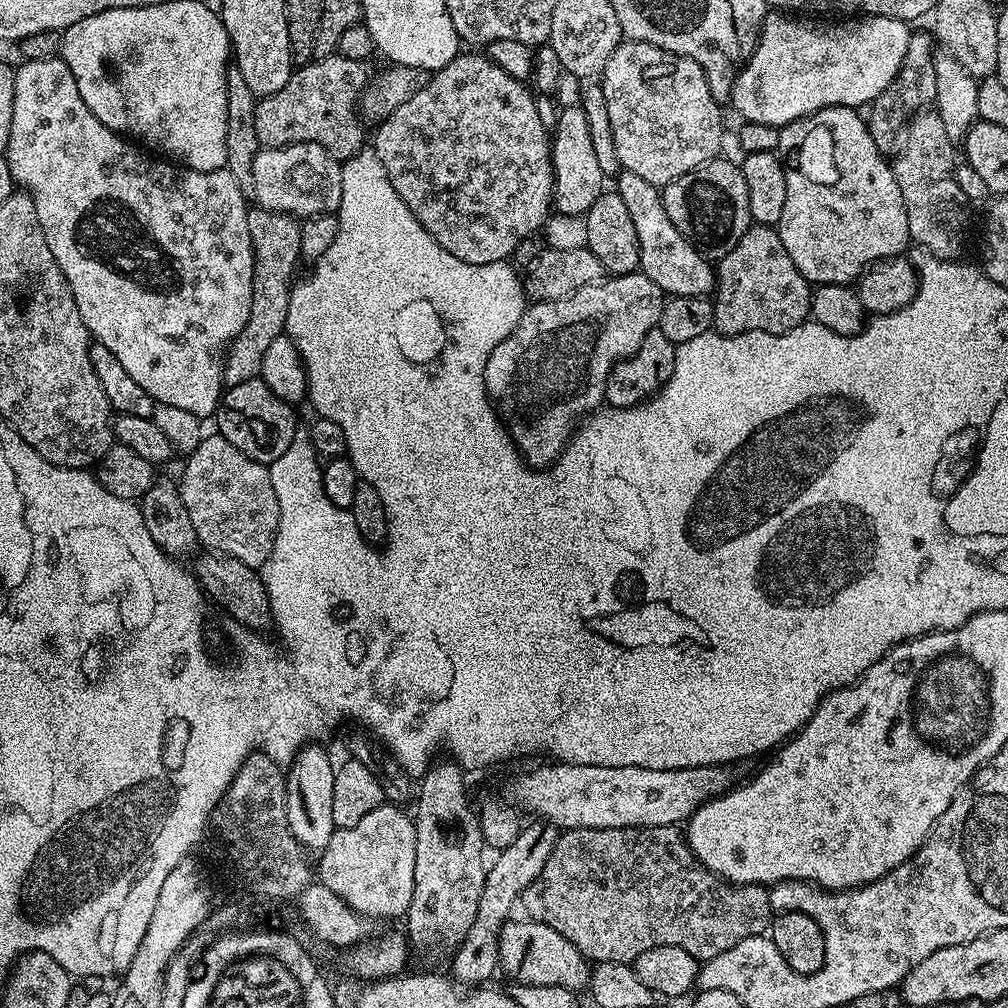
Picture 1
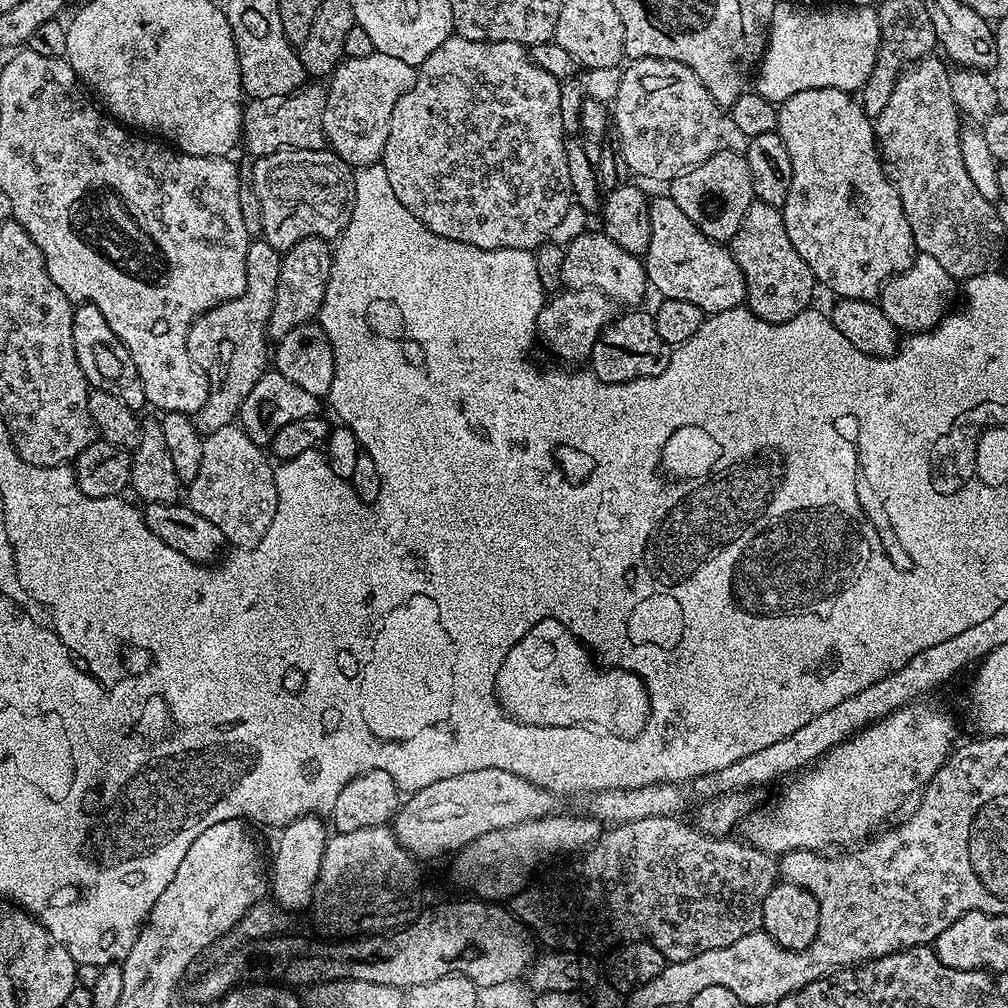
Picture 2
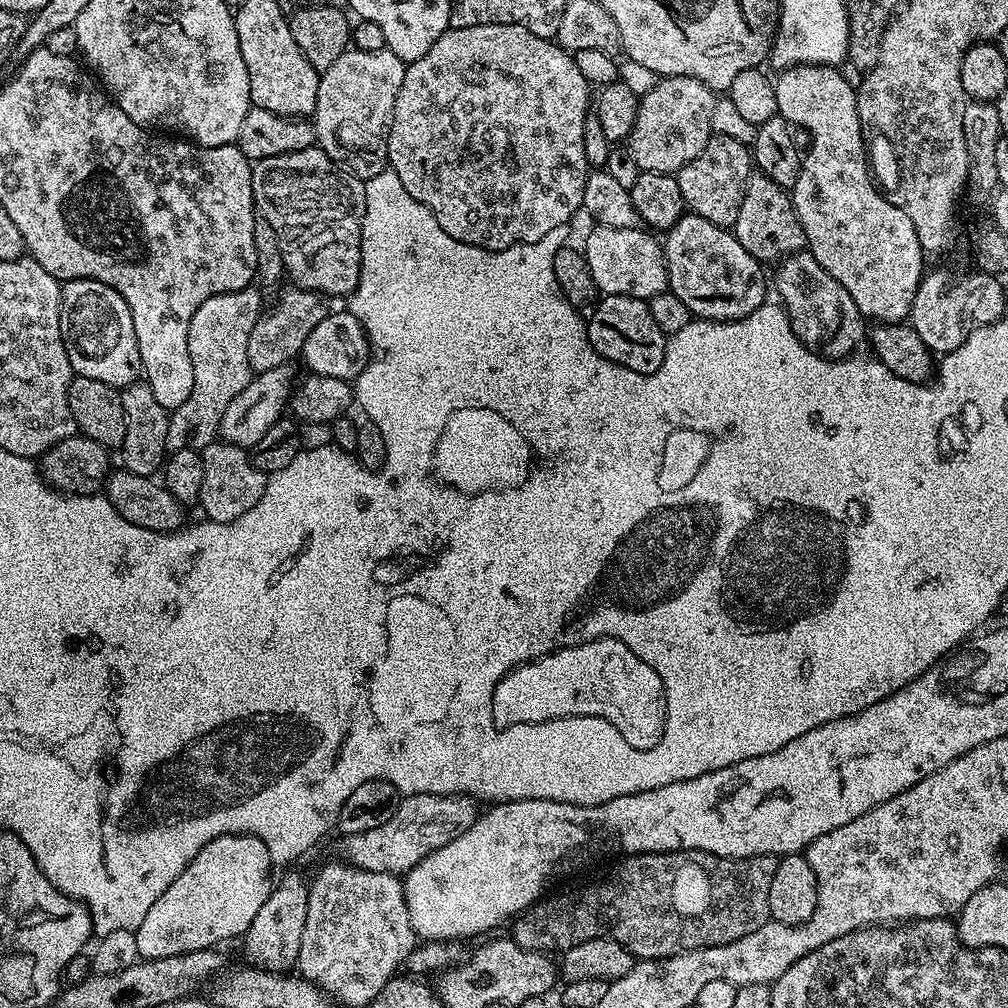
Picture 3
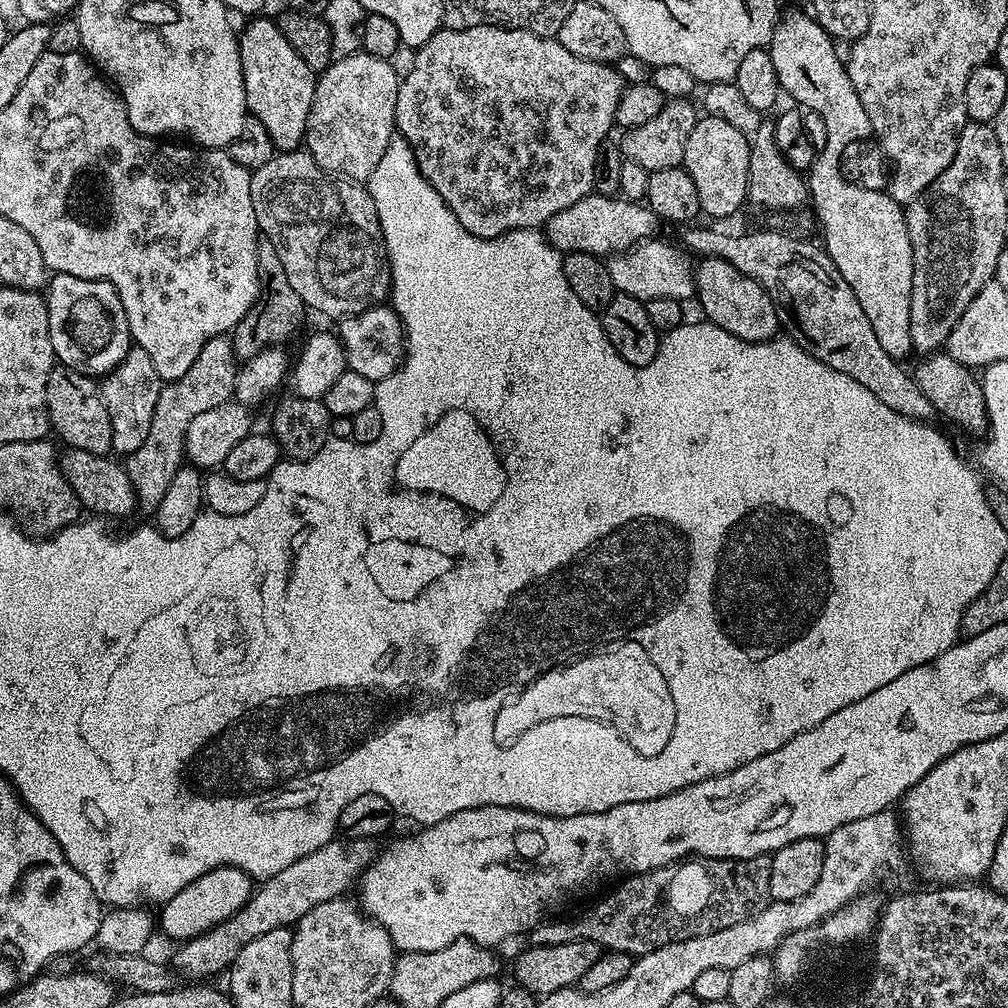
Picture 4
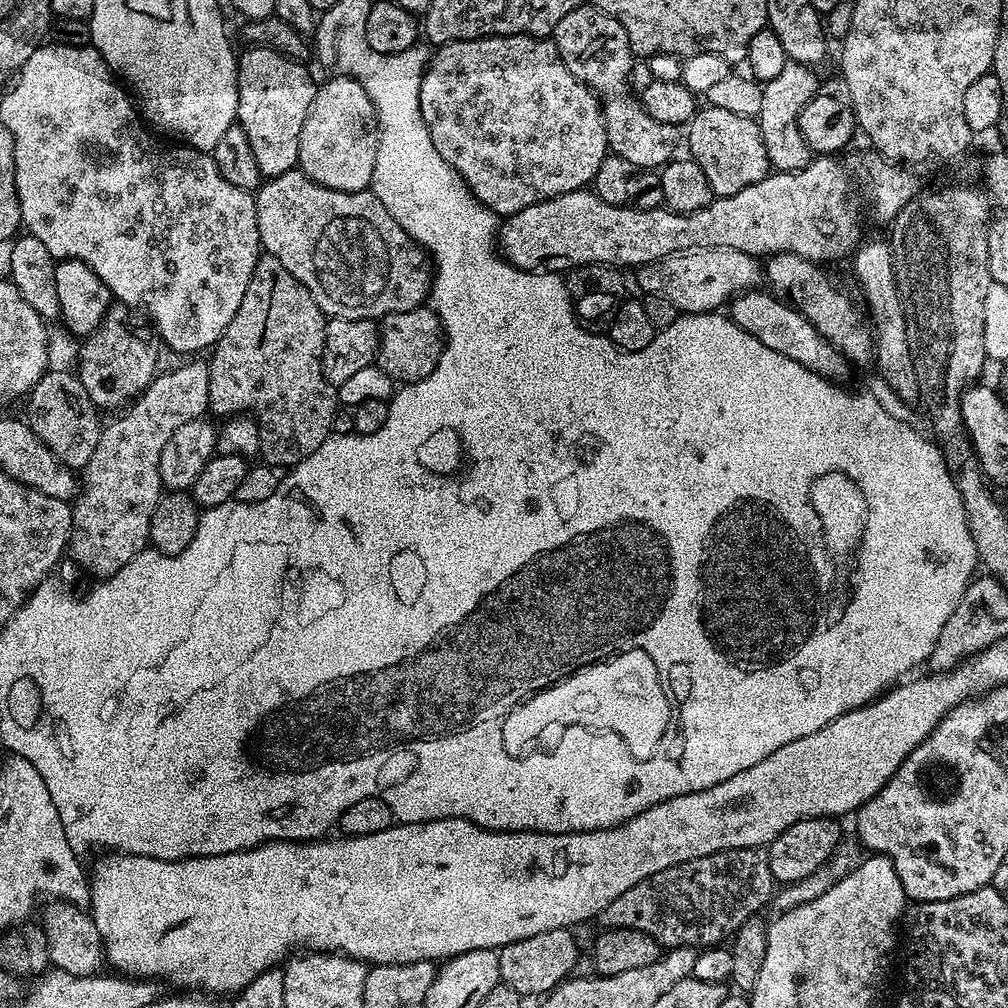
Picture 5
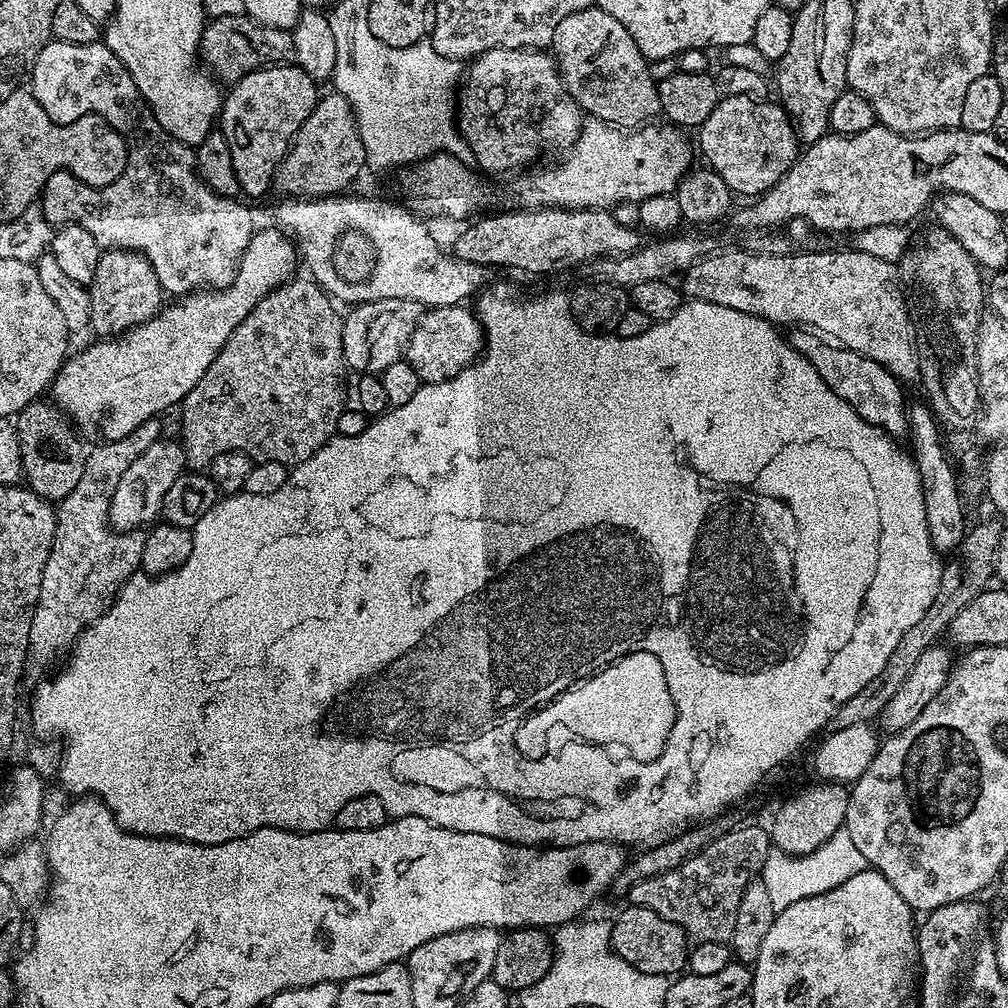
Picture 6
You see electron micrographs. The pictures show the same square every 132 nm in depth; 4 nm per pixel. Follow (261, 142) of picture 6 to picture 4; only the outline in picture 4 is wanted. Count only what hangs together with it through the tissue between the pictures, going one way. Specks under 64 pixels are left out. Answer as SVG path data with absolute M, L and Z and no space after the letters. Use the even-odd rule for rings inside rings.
M252 18L248 25L245 26L244 32L239 33L240 42L240 61L242 62L242 78L244 79L244 89L246 90L246 102L248 103L248 111L251 116L258 118L258 122L262 122L262 126L266 126L266 134L270 134L273 149L282 152L297 151L303 145L304 131L306 130L306 118L310 114L310 106L314 102L314 90L318 79L317 73L310 70L310 66L306 66L306 62L302 62L302 58L298 58L298 50L294 50L294 46L290 46L290 42L286 42L286 34L282 34L282 30L278 30L275 19L256 20L260 18Z

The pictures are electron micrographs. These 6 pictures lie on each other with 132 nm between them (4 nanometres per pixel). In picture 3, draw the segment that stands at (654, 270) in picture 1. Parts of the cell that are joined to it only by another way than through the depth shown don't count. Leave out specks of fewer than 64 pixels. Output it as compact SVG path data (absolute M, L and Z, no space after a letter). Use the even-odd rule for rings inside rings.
M685 214L676 225L667 229L665 236L668 237L663 237L662 247L668 271L668 291L682 298L682 303L691 310L693 317L701 320L741 320L765 304L761 261L754 259L746 246L738 242L735 231L706 222L706 218L701 216Z

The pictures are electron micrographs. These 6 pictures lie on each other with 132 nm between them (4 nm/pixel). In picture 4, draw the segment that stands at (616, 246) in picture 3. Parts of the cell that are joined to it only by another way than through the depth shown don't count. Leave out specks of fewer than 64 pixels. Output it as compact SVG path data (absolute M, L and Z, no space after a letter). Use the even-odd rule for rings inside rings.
M660 239L644 240L642 243L633 246L633 248L627 248L625 252L617 252L615 256L607 261L610 282L619 295L633 296L645 302L654 298L674 298L681 302L688 302L688 299L690 301L693 299L696 291L696 273L693 261L688 261L689 253L675 243L673 243L674 245L667 244L666 241Z

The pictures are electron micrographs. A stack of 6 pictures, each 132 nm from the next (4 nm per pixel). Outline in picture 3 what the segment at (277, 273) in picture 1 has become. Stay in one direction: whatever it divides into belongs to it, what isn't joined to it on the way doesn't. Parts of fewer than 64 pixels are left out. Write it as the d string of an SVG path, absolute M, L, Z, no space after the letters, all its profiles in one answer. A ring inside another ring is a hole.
M249 286L237 292L223 292L206 298L206 302L194 310L188 331L194 390L190 390L190 398L186 398L182 406L171 409L166 430L169 453L183 448L203 450L207 444L213 443L220 430L222 414L226 414L226 406L230 406L230 402L234 402L234 398L238 398L252 380L254 373L246 358L246 346L250 346L250 330L254 330L265 307L260 295L259 287Z

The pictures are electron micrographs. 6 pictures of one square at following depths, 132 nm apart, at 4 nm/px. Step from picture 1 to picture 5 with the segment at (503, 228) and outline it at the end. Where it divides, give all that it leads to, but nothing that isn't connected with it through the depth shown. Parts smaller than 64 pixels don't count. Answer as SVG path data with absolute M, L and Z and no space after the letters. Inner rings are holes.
M483 36L439 45L420 83L420 109L434 150L450 162L478 202L500 218L534 202L587 189L610 152L600 97L566 70L552 38Z

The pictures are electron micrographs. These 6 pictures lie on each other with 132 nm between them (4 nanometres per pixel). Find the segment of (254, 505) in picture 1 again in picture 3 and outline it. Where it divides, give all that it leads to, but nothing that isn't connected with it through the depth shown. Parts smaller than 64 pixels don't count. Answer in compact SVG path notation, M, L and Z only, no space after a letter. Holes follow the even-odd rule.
M213 442L202 450L202 490L199 507L204 507L204 516L214 522L234 522L250 511L266 494L266 476L252 465L252 457L237 444Z

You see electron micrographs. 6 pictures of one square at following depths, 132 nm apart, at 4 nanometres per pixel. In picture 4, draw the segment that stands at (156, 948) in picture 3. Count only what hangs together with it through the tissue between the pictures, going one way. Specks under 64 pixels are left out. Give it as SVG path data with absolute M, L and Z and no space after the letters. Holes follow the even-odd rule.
M220 867L208 871L179 891L174 898L161 907L158 924L177 940L192 939L207 929L220 924L234 915L252 896L254 884L244 871L234 867Z

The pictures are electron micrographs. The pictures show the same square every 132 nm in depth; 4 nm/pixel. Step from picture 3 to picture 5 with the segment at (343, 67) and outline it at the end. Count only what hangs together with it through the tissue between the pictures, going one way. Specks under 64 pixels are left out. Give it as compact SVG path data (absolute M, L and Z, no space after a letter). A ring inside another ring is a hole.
M333 75L331 79L317 87L306 122L302 122L302 134L298 138L298 168L330 190L362 192L371 185L374 158L378 158L378 118L374 102L370 102L364 87L352 77Z

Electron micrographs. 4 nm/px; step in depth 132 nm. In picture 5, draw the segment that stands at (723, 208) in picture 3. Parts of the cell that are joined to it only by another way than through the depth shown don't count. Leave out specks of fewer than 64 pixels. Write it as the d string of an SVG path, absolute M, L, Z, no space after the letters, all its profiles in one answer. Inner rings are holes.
M704 106L686 125L688 131L688 148L691 159L702 166L706 178L712 187L713 197L738 194L738 190L746 190L754 182L762 182L764 176L769 175L770 165L766 158L766 146L762 146L762 134L760 125L753 117L734 114L733 111Z

